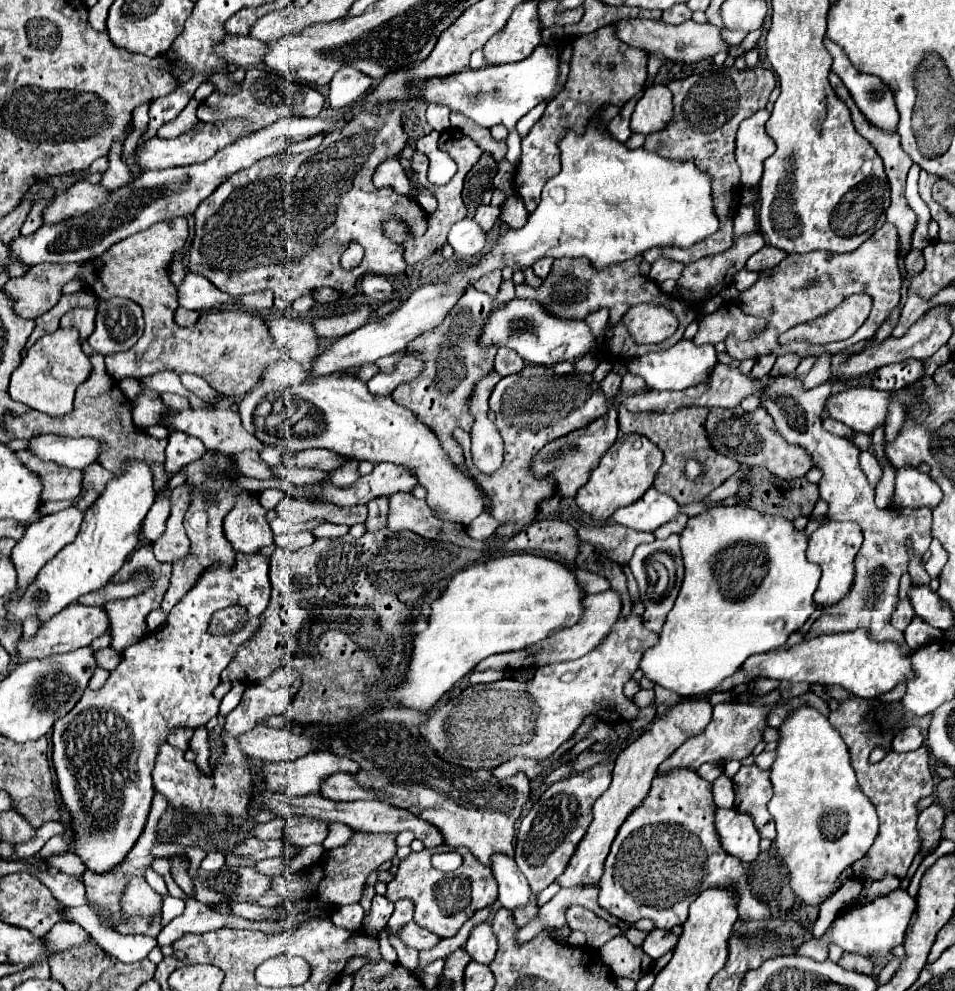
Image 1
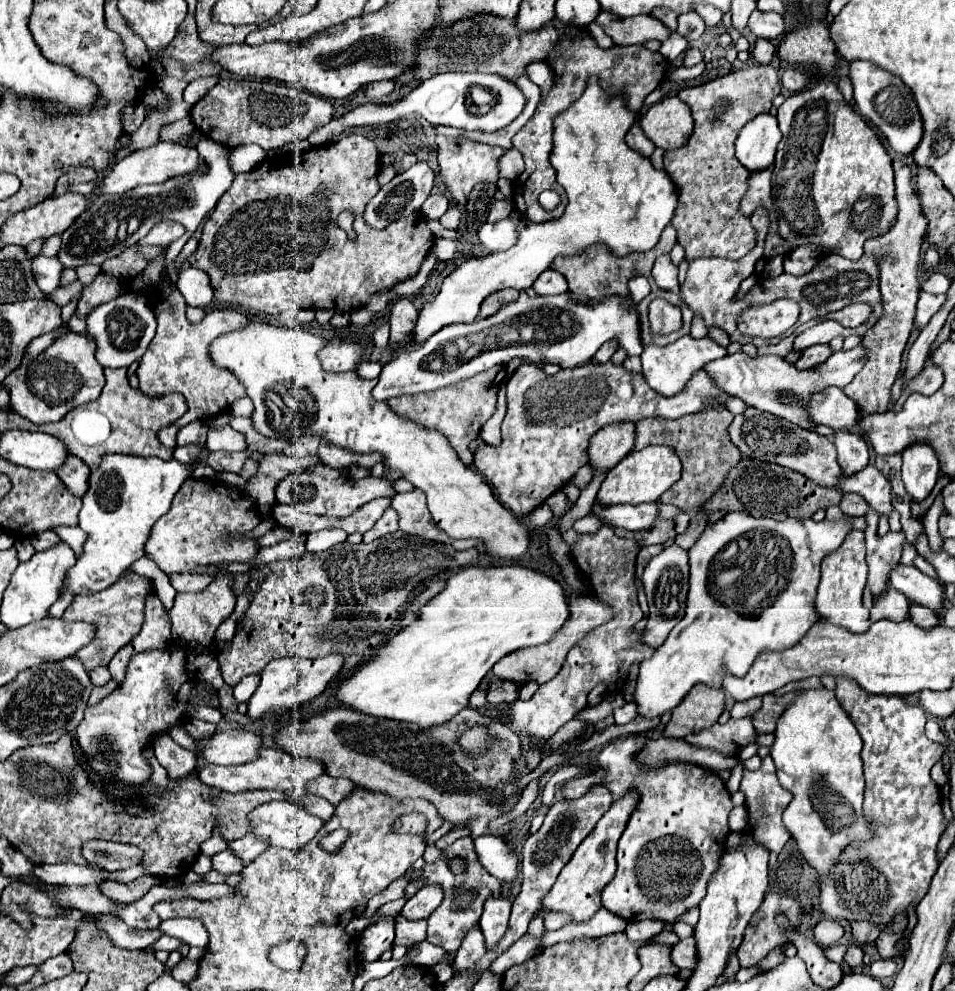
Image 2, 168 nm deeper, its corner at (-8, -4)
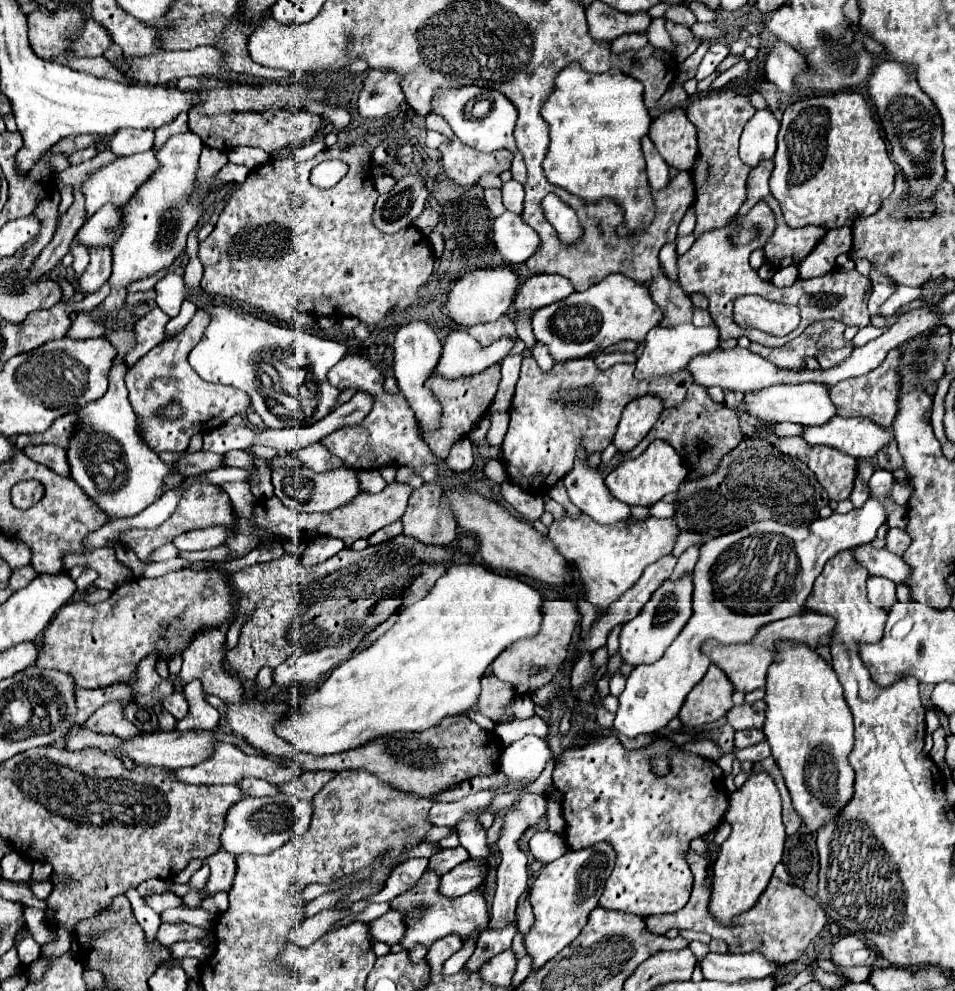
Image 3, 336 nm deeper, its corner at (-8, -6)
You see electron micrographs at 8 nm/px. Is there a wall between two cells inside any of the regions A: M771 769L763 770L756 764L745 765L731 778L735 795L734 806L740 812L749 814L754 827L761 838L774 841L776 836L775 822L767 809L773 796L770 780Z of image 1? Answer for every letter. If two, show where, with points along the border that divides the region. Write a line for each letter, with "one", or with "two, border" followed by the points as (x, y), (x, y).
A: one

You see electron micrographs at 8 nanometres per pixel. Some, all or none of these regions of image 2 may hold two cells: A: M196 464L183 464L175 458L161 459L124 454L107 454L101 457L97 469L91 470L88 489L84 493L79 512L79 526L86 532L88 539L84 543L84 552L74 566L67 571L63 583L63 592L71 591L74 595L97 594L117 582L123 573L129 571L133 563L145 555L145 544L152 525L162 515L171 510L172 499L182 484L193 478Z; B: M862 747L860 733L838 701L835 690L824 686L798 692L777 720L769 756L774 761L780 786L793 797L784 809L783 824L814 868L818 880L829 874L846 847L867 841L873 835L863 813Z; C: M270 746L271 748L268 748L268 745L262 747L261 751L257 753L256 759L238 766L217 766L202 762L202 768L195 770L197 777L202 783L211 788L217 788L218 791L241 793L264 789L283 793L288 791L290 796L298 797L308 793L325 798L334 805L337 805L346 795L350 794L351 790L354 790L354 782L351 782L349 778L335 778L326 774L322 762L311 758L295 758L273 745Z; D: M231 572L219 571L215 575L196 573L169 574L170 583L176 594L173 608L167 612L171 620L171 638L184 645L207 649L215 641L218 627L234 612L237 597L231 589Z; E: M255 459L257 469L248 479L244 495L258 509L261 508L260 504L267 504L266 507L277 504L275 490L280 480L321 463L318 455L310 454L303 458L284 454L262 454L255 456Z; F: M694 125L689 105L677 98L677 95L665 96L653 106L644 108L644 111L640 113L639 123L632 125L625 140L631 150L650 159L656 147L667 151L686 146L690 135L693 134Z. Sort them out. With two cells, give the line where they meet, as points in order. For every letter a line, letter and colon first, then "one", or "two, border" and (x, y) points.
A: one
B: one
C: two, border (324, 773), (314, 777), (305, 784), (307, 792)
D: two, border (214, 576), (201, 591), (178, 593)
E: one
F: two, border (639, 123), (643, 133), (657, 146)

